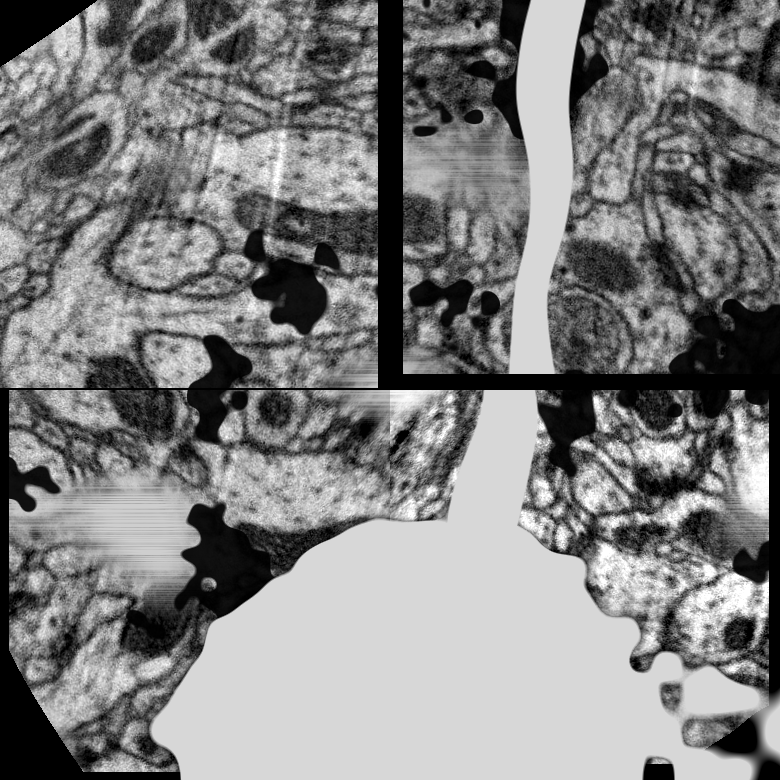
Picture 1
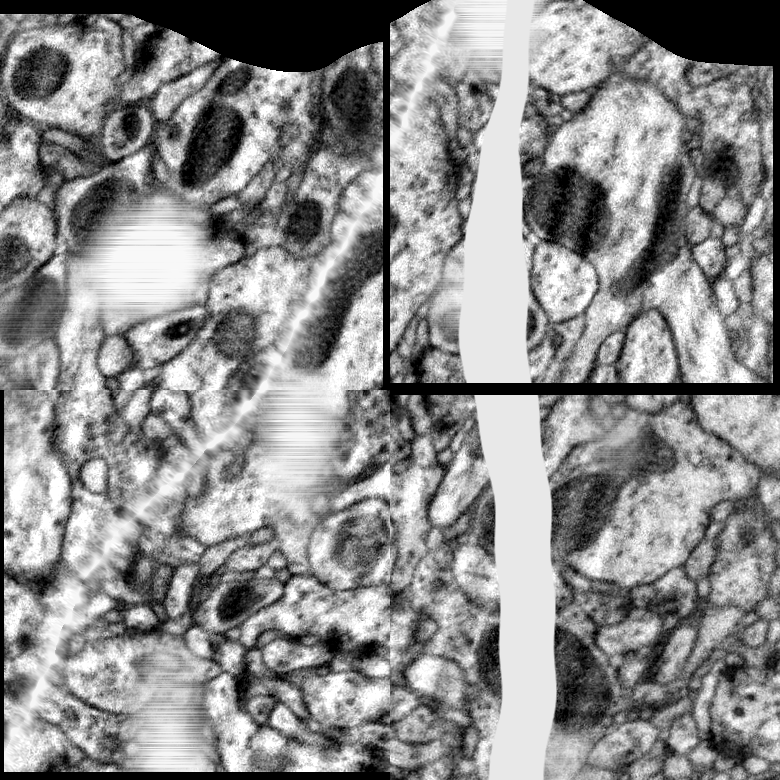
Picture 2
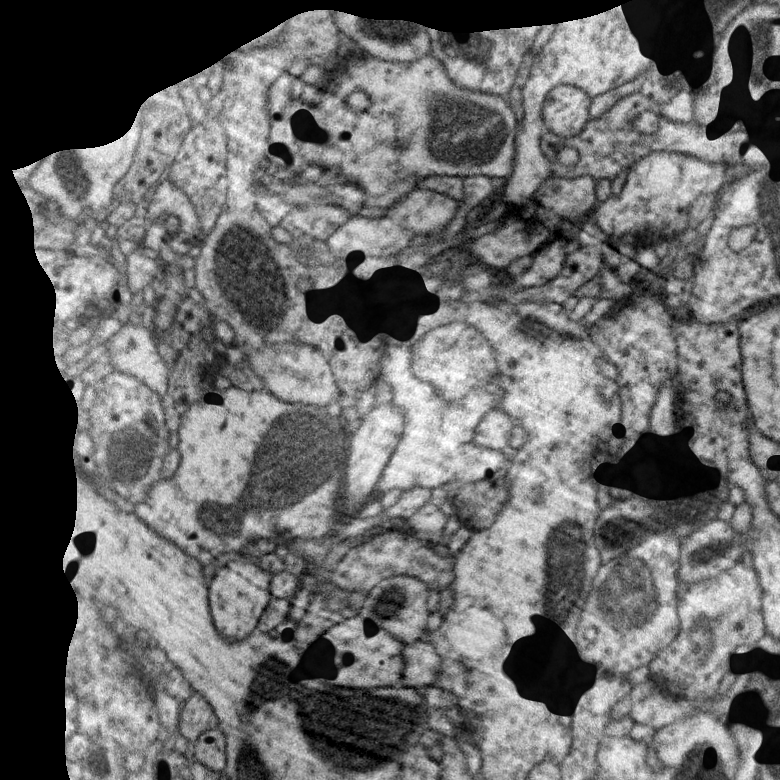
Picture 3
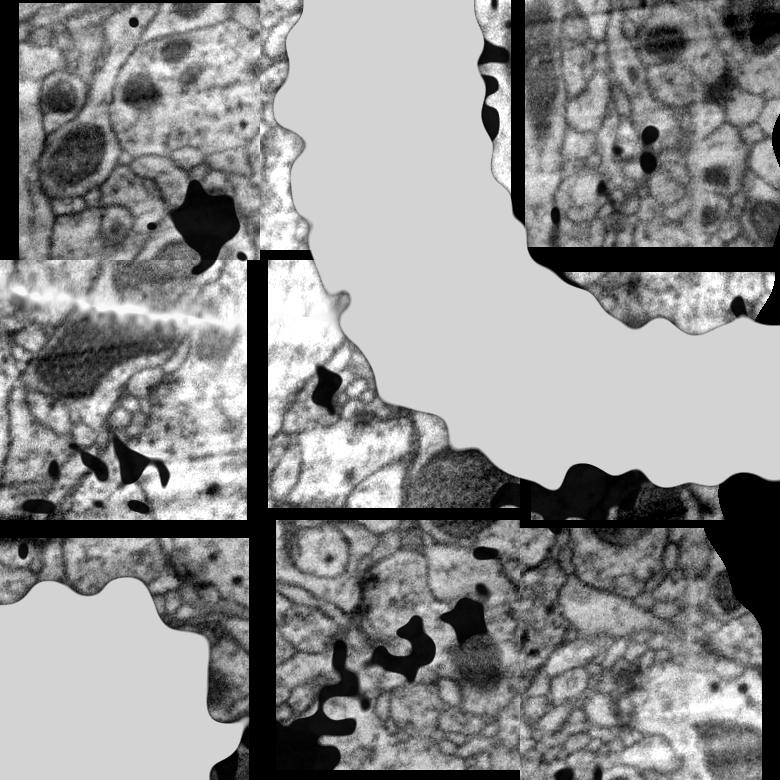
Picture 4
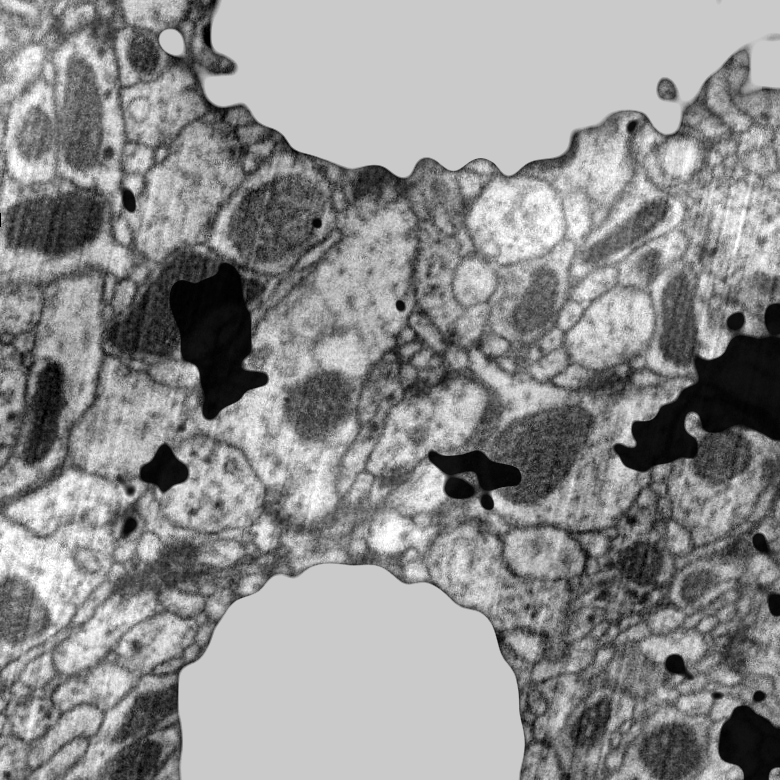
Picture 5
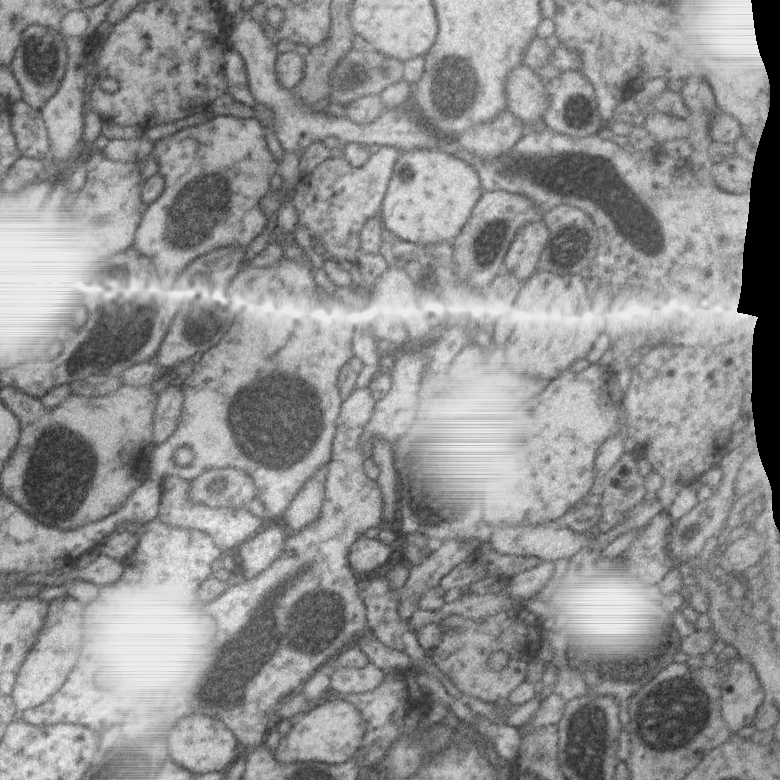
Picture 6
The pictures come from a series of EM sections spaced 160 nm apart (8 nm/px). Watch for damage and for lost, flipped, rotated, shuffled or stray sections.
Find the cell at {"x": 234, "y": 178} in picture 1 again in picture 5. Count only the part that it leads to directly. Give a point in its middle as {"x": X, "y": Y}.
{"x": 572, "y": 460}

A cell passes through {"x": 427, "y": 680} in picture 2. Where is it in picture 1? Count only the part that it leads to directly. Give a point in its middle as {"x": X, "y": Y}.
{"x": 768, "y": 110}

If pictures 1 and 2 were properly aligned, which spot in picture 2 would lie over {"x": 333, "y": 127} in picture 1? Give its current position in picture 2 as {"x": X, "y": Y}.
{"x": 678, "y": 564}

